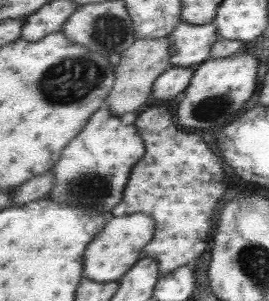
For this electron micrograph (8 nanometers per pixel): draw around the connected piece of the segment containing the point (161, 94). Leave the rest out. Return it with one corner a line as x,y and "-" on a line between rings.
171,66
164,70
152,86
152,97
160,101
170,101
188,87
194,68

